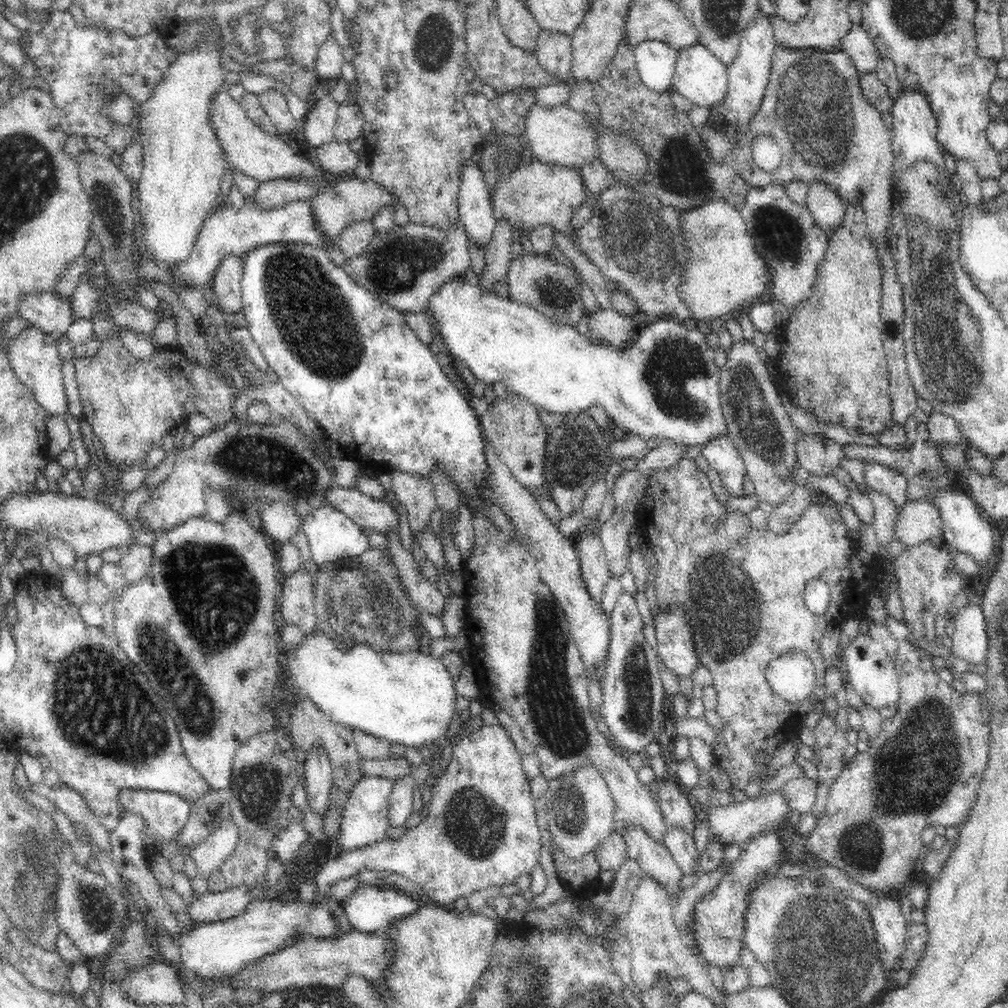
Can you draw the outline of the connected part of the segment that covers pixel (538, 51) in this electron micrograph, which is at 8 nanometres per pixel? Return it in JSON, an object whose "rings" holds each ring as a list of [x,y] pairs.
{"rings":[[[542,30],[533,50],[542,68],[555,78],[567,80],[572,68],[571,38]]]}

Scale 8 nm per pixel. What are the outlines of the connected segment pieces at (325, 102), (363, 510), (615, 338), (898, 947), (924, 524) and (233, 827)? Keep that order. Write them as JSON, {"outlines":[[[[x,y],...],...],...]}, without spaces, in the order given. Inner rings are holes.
{"outlines":[[[[325,94],[320,99],[314,99],[303,125],[304,138],[310,146],[316,148],[320,143],[334,141],[333,128],[338,118],[340,102]]],[[[335,487],[326,492],[328,505],[373,532],[386,535],[400,530],[400,512],[386,500],[376,500],[355,488]]],[[[612,308],[602,310],[597,317],[591,317],[590,315],[590,318],[588,333],[591,338],[594,340],[606,340],[613,347],[623,347],[630,344],[646,325],[647,321],[644,320],[644,324],[640,324],[640,318],[638,316],[622,315]]],[[[882,896],[874,905],[869,905],[878,951],[887,972],[894,971],[899,958],[906,948],[907,927],[910,922],[902,912],[902,904],[896,898]]],[[[908,501],[899,512],[894,538],[906,548],[940,538],[945,531],[941,509],[930,501]]],[[[234,815],[224,818],[206,838],[188,854],[197,864],[197,871],[207,879],[212,872],[216,872],[232,854],[239,843],[239,828],[234,821]]]]}

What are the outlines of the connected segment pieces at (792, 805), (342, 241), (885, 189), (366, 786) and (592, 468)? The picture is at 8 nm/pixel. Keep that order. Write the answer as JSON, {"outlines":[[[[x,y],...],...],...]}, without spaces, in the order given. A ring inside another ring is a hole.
{"outlines":[[[[792,778],[779,788],[779,794],[792,812],[811,812],[817,793],[816,781],[808,778]]],[[[354,221],[347,224],[336,238],[336,246],[346,255],[347,259],[364,254],[377,228],[374,221]]],[[[777,43],[771,60],[769,81],[760,104],[746,123],[736,121],[729,125],[734,127],[735,136],[730,140],[731,150],[723,156],[723,162],[749,187],[770,184],[786,186],[794,180],[802,180],[808,185],[814,181],[825,183],[843,201],[856,201],[862,205],[867,216],[867,231],[874,240],[874,245],[881,248],[891,224],[894,149],[891,145],[891,130],[882,123],[882,113],[864,95],[860,87],[860,75],[852,57],[842,49],[824,51],[786,47]],[[760,135],[773,136],[782,147],[782,165],[774,173],[766,173],[753,161],[752,144]]],[[[381,776],[362,777],[352,787],[342,809],[339,831],[333,841],[338,843],[340,852],[362,849],[387,839],[386,830],[390,828],[390,823],[388,823],[389,796],[392,787],[393,781]]],[[[588,412],[566,414],[560,426],[550,428],[546,438],[543,477],[549,494],[553,497],[562,517],[571,516],[584,502],[590,485],[608,474],[606,454],[611,452],[611,445],[618,433],[605,430],[594,421]]]]}

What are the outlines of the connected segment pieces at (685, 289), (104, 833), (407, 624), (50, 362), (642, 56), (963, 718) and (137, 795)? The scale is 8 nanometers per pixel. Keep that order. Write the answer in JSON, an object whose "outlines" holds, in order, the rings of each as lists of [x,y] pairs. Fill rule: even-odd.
{"outlines":[[[[710,200],[696,210],[682,211],[680,216],[693,257],[682,274],[685,280],[680,286],[680,295],[692,309],[696,322],[702,318],[726,320],[740,314],[769,292],[772,288],[770,262],[758,251],[742,213],[735,205],[725,200]]],[[[61,782],[50,789],[45,789],[43,784],[38,783],[35,786],[35,791],[39,794],[45,793],[64,812],[71,824],[78,824],[82,828],[87,828],[99,849],[102,849],[106,854],[111,854],[109,831],[100,827],[90,807],[77,792],[70,790]]],[[[369,548],[360,556],[350,559],[338,559],[326,564],[326,568],[314,571],[313,599],[317,616],[315,630],[333,640],[340,651],[350,651],[355,645],[362,644],[372,651],[384,655],[420,652],[422,642],[422,609],[410,599],[405,586],[398,576],[398,567],[394,564],[390,548]]],[[[38,327],[24,328],[18,336],[7,340],[4,348],[10,360],[14,375],[36,396],[47,415],[63,416],[68,413],[62,366],[63,360],[58,355],[58,344],[52,334],[46,334]]],[[[643,40],[634,47],[638,73],[650,89],[663,91],[672,86],[678,51],[661,40]]],[[[899,641],[899,648],[897,650],[897,658],[893,660],[896,673],[898,673],[898,680],[900,685],[900,698],[898,700],[898,710],[892,718],[884,719],[880,734],[874,740],[868,741],[868,749],[863,752],[858,752],[851,759],[847,759],[847,764],[842,771],[842,774],[836,778],[834,784],[829,788],[829,795],[827,798],[826,810],[824,814],[818,819],[814,830],[809,835],[804,837],[804,850],[810,858],[814,858],[816,862],[822,862],[828,867],[838,868],[844,870],[848,875],[850,881],[859,883],[872,891],[882,891],[884,889],[898,889],[906,886],[908,876],[912,874],[916,860],[918,860],[919,853],[925,849],[924,844],[920,838],[922,830],[928,826],[941,825],[945,828],[961,825],[966,822],[974,803],[977,799],[977,790],[982,780],[986,765],[989,761],[989,734],[990,734],[990,709],[989,702],[984,694],[970,694],[968,692],[960,694],[954,690],[952,685],[941,681],[938,674],[934,672],[932,666],[932,659],[924,653],[920,653],[910,645],[910,642]]],[[[122,791],[117,802],[119,813],[124,809],[132,809],[146,817],[146,833],[151,842],[145,843],[145,854],[156,851],[156,837],[165,838],[167,842],[174,839],[186,824],[191,811],[191,802],[174,792]]]]}

